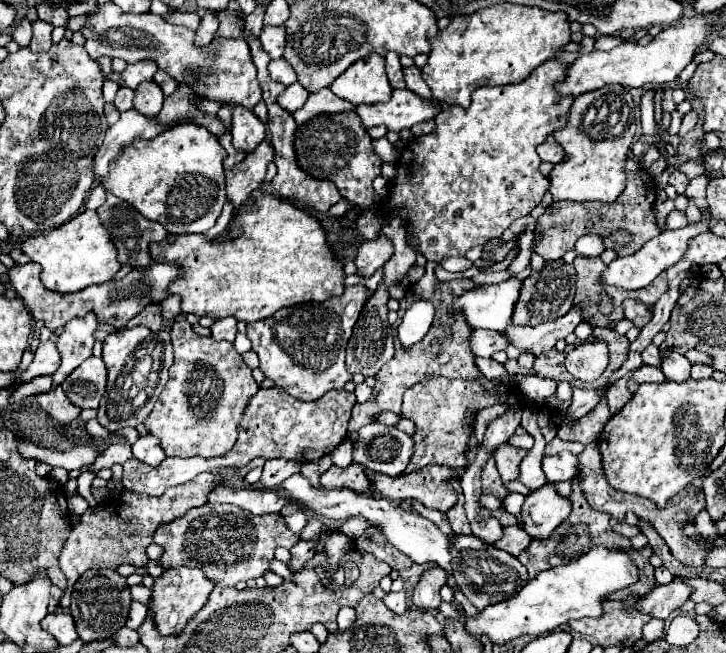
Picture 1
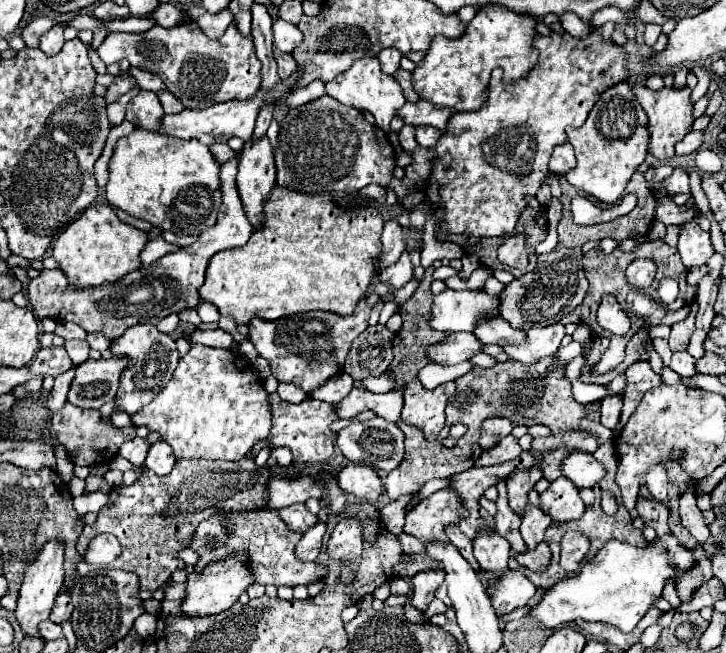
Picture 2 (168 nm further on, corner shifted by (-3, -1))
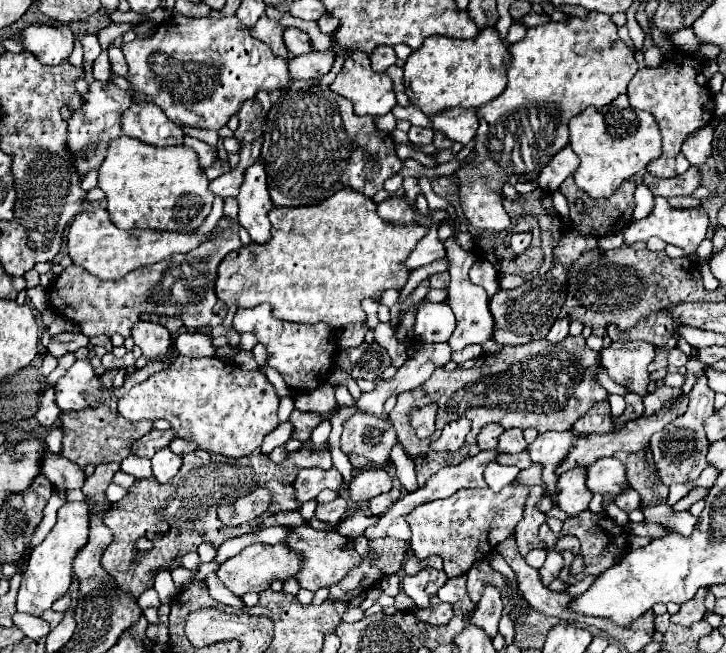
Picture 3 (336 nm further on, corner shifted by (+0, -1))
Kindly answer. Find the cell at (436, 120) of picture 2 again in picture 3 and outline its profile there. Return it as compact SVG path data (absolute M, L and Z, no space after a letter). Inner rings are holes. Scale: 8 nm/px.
M447 109L435 117L431 117L433 129L443 131L445 137L449 137L451 141L459 141L463 145L467 145L473 137L475 131L479 127L477 123L477 109Z

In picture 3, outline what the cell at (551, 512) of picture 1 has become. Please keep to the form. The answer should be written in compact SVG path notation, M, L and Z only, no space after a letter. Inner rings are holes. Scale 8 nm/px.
M571 469L561 473L559 477L559 493L555 495L555 503L567 515L575 517L587 509L593 493L587 489L587 469Z

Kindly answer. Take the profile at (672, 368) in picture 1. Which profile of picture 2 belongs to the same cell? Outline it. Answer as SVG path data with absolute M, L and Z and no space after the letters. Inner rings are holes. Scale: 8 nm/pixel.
M688 351L672 353L670 367L672 367L678 375L682 375L682 377L690 377L690 375L696 373L696 369L694 369L694 357L690 357Z

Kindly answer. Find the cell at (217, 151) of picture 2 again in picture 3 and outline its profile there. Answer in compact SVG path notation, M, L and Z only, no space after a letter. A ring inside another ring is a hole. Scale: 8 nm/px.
M185 137L185 145L191 147L191 149L197 153L197 157L199 157L199 167L201 167L201 169L207 169L207 167L215 161L215 157L217 157L217 151L215 151L213 147L209 147L207 143L199 141L199 139Z

